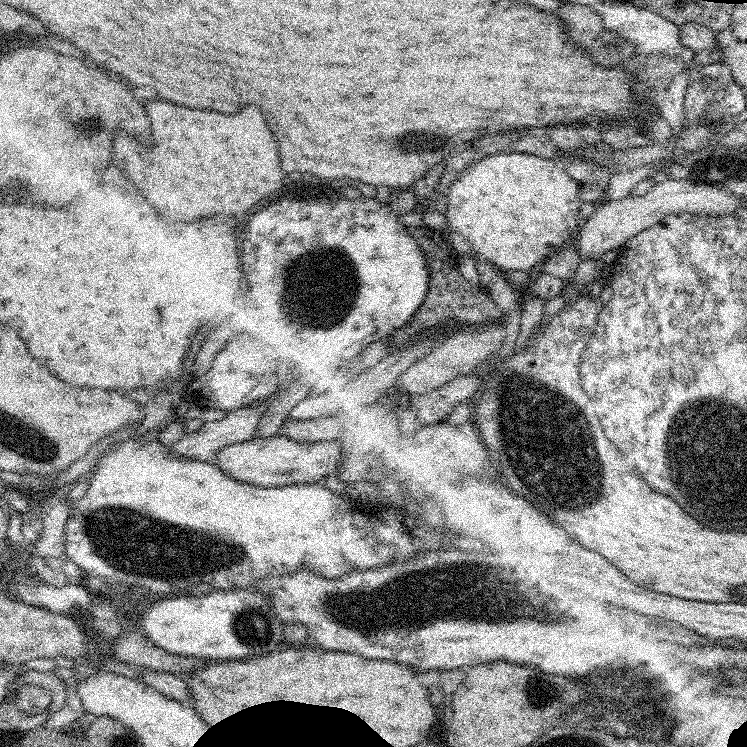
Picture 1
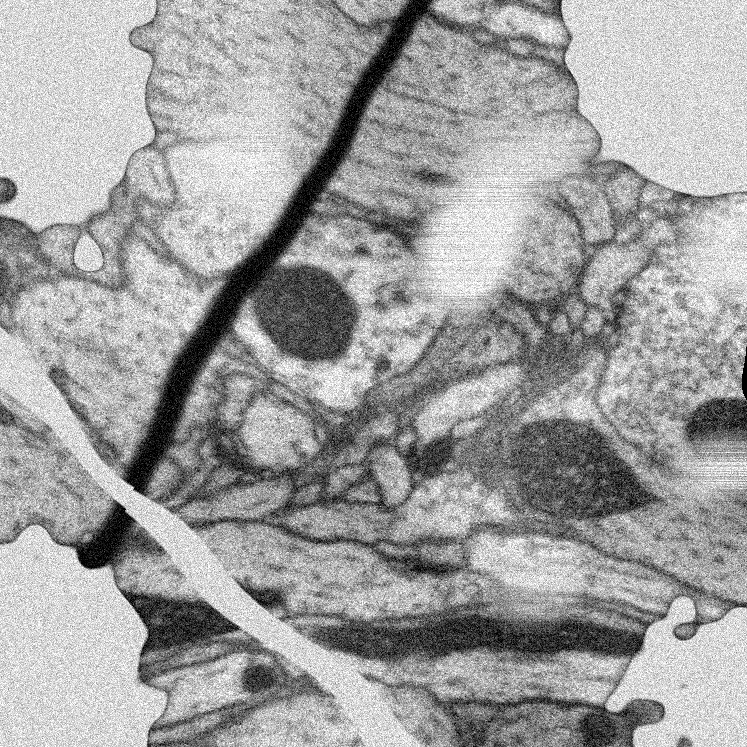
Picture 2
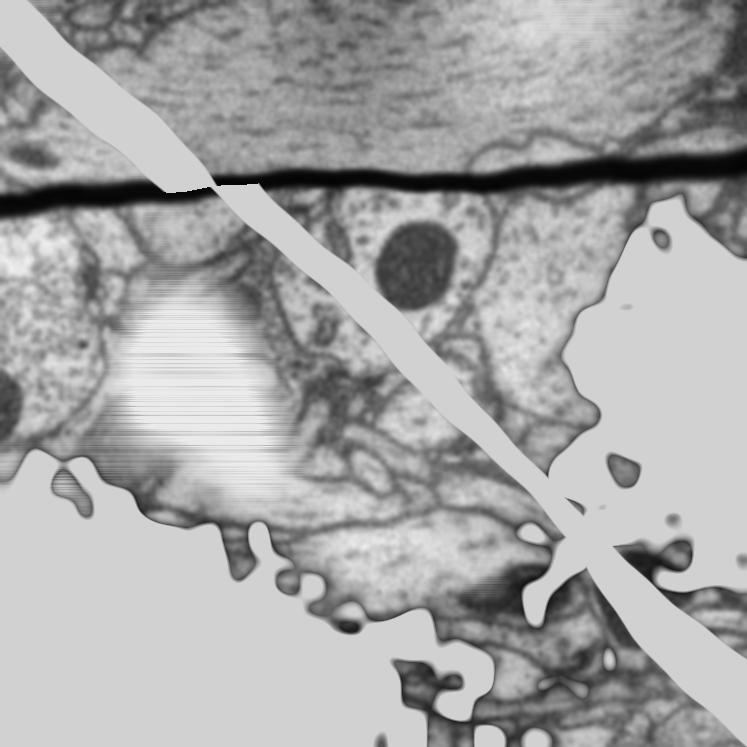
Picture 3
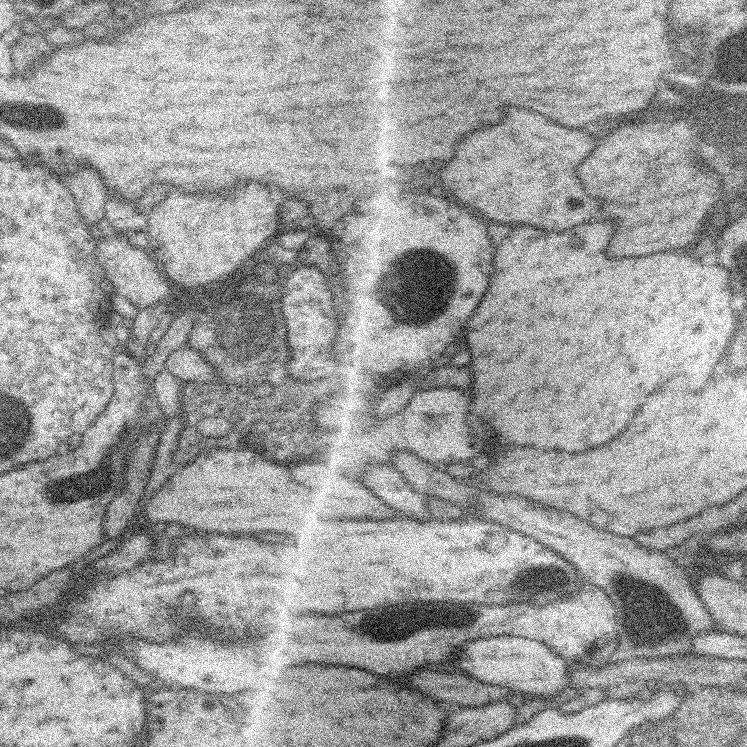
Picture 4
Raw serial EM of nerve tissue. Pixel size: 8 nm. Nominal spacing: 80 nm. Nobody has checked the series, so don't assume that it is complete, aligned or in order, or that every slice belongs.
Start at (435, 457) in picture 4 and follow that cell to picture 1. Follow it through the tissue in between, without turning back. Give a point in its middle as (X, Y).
(239, 376)

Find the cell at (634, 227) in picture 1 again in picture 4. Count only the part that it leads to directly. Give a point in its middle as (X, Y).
(133, 271)

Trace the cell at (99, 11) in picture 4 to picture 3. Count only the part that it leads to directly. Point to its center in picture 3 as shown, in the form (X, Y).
(95, 15)

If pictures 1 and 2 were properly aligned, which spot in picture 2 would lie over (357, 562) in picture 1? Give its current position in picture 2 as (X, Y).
(385, 607)

